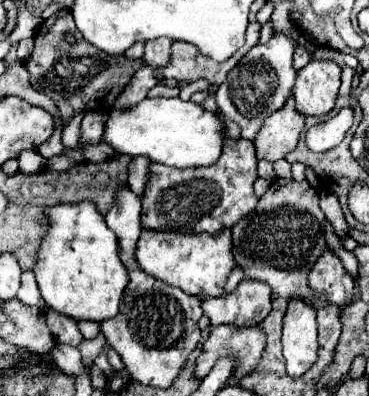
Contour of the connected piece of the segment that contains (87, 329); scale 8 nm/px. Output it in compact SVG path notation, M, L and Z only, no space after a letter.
M78 321L78 327L86 339L94 339L100 333L100 323L94 321Z

